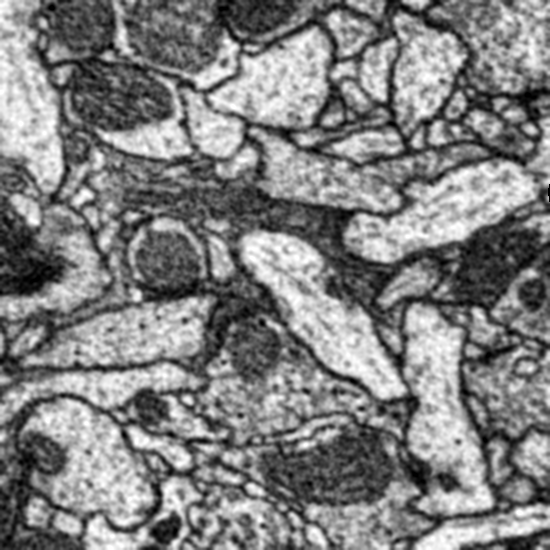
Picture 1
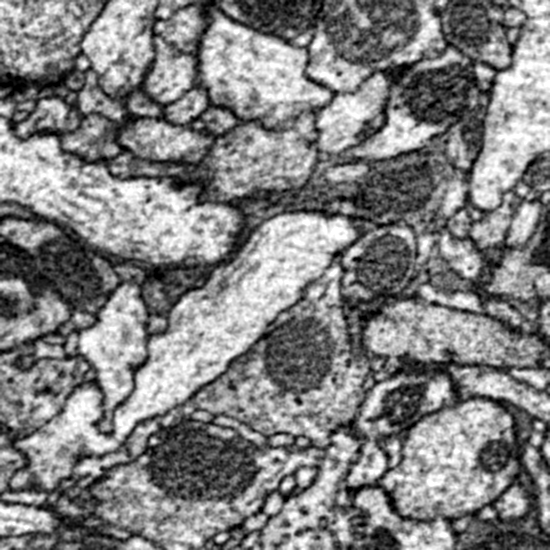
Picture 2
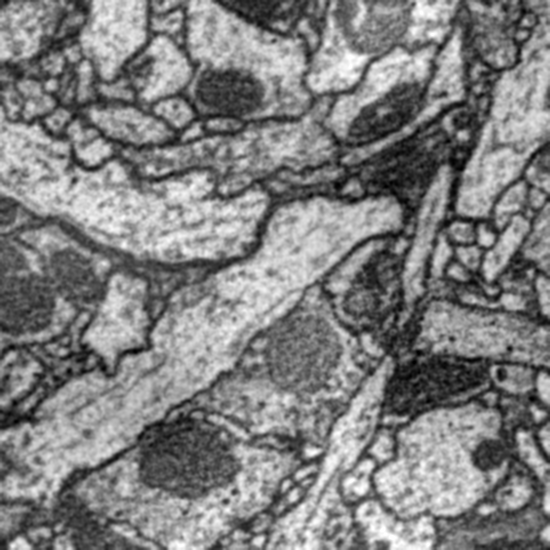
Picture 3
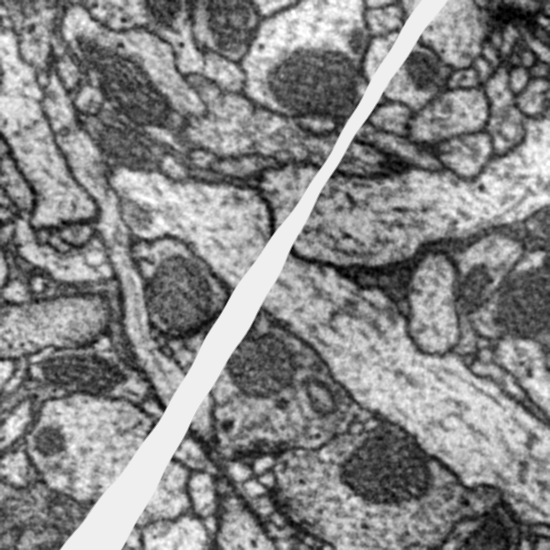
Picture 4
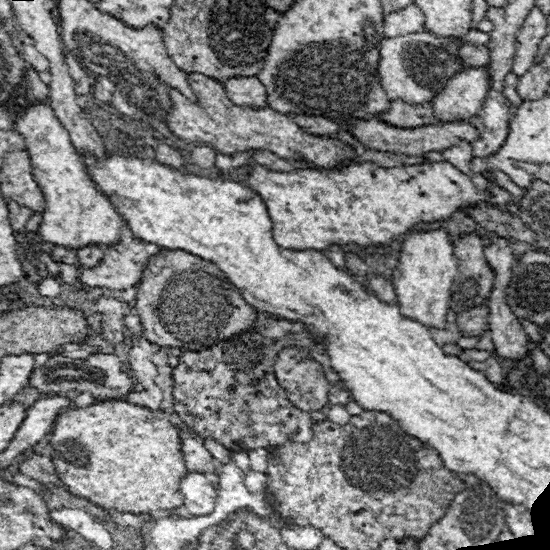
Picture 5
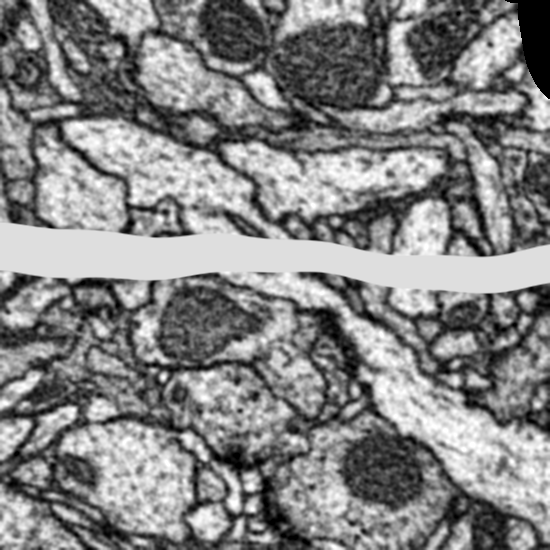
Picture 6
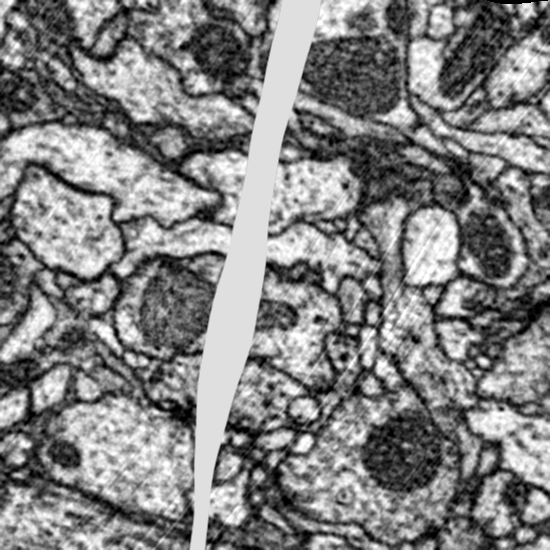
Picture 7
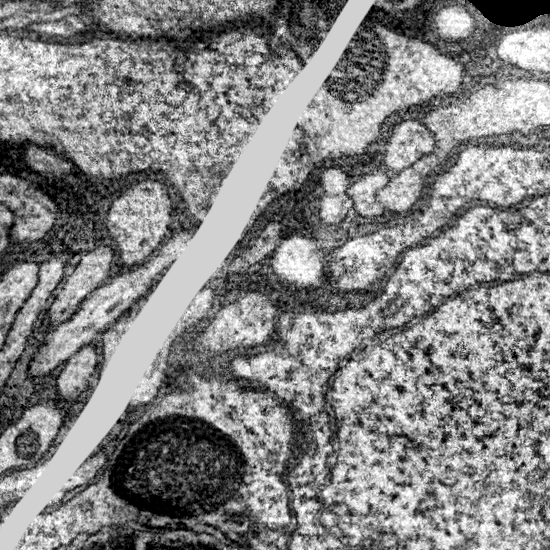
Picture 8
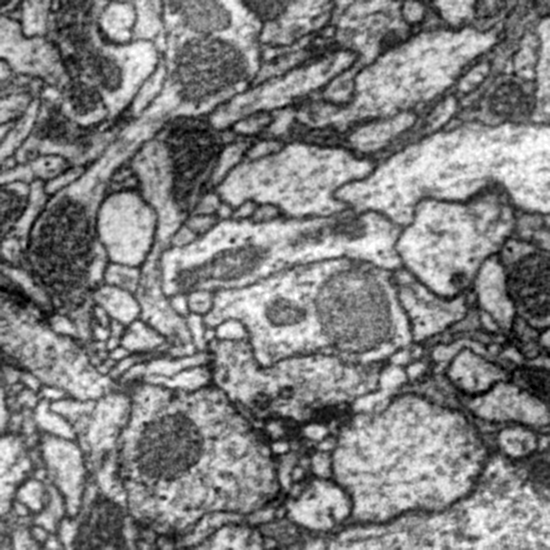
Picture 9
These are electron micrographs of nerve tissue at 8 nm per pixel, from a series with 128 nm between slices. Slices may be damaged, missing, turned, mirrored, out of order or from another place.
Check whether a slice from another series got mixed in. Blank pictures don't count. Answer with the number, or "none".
8

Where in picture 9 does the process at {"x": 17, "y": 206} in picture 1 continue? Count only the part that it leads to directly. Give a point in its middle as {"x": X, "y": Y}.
{"x": 234, "y": 253}

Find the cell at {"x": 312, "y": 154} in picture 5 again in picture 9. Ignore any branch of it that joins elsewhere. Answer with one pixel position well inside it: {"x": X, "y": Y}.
{"x": 413, "y": 73}

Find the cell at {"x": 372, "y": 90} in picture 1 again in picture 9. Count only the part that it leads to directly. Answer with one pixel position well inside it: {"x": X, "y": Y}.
{"x": 118, "y": 71}

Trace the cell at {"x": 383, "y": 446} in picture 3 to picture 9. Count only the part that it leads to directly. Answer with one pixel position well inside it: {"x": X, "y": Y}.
{"x": 320, "y": 461}

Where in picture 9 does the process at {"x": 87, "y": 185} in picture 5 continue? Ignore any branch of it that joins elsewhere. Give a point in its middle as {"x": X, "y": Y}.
{"x": 446, "y": 243}

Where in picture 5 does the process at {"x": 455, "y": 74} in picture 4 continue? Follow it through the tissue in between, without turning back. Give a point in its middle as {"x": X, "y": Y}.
{"x": 474, "y": 56}

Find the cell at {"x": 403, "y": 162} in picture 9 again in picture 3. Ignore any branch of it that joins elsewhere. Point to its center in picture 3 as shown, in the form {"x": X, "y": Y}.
{"x": 92, "y": 416}

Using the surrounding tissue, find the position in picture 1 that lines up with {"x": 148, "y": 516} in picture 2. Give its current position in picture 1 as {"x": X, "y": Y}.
{"x": 401, "y": 516}

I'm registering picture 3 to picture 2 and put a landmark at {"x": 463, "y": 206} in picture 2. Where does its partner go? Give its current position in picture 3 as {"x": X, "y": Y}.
{"x": 463, "y": 206}

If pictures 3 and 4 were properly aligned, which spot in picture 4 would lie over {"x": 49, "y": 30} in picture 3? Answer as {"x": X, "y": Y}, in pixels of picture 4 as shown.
{"x": 511, "y": 37}

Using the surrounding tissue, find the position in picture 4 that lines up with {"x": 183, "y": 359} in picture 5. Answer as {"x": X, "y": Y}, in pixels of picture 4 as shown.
{"x": 173, "y": 352}

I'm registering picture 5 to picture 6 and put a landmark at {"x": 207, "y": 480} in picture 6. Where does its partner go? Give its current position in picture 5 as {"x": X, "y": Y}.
{"x": 206, "y": 457}

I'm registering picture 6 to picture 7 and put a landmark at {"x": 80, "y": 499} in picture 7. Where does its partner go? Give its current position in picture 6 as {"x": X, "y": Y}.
{"x": 101, "y": 517}

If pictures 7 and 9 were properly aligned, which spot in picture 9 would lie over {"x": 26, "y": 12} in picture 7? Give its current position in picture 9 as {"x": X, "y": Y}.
{"x": 508, "y": 14}

